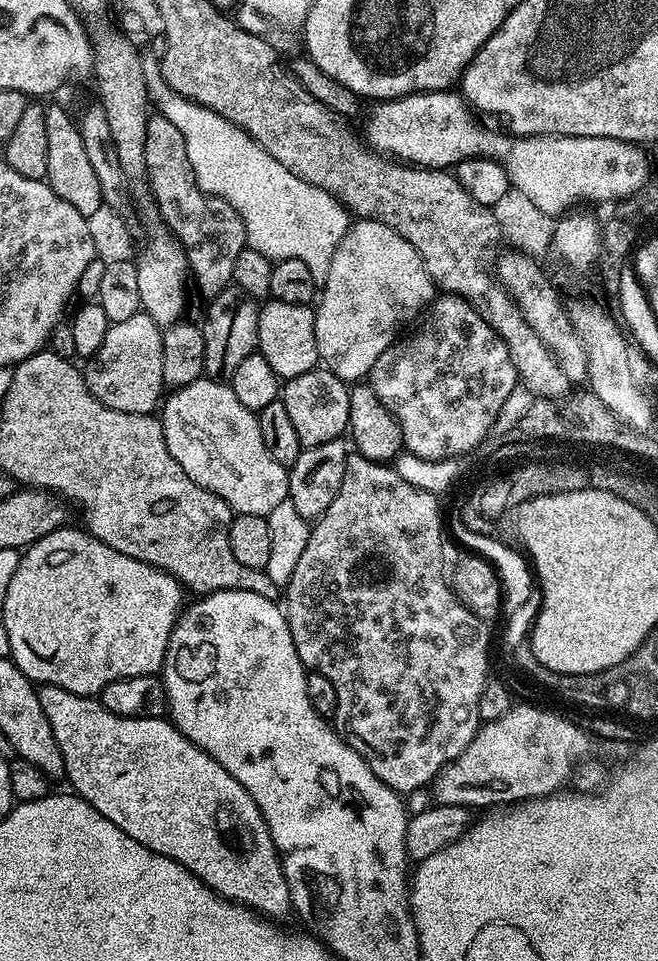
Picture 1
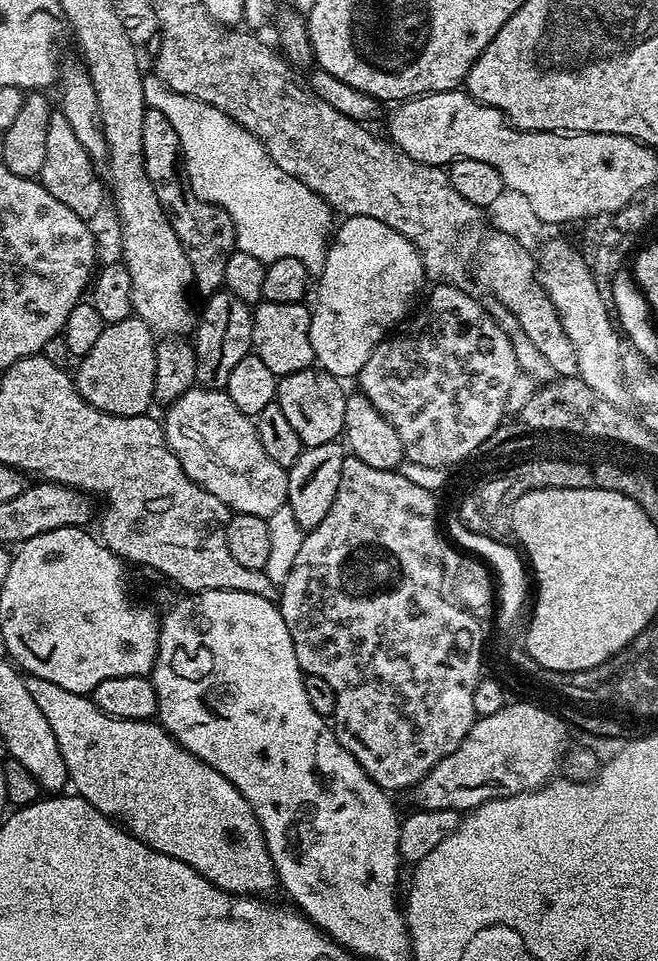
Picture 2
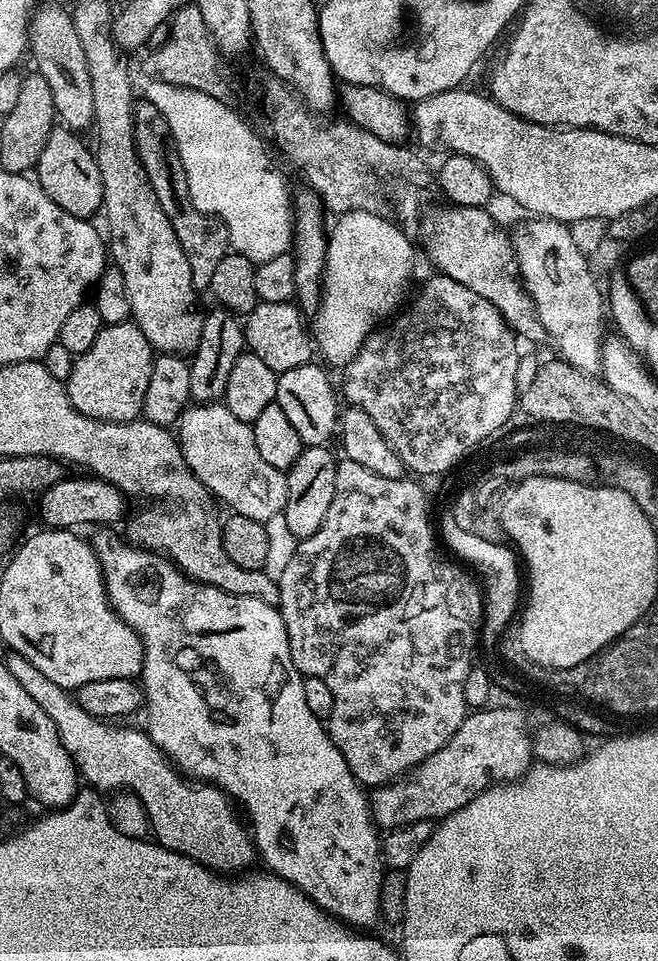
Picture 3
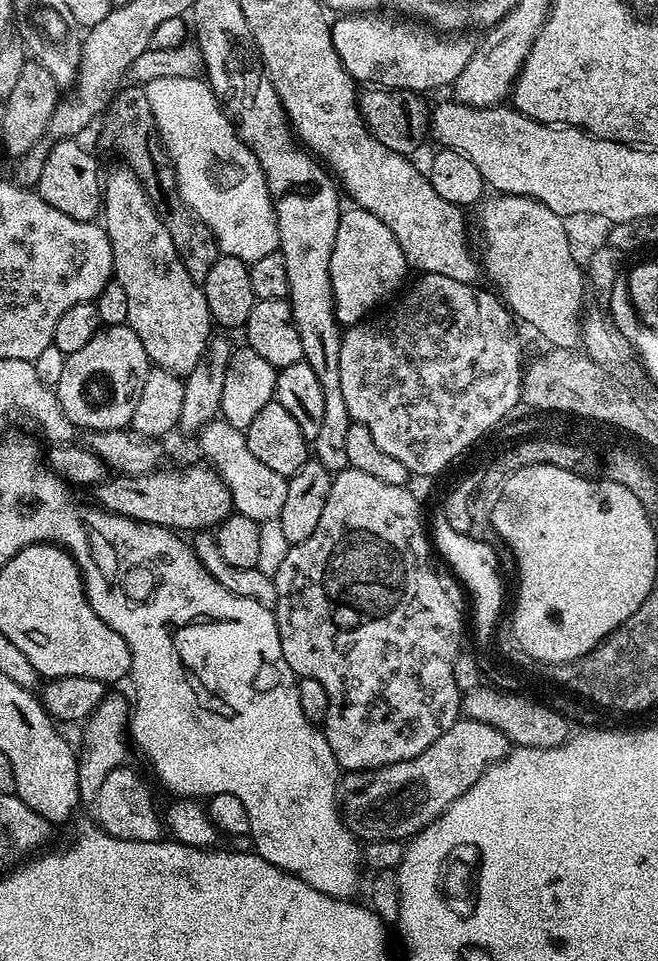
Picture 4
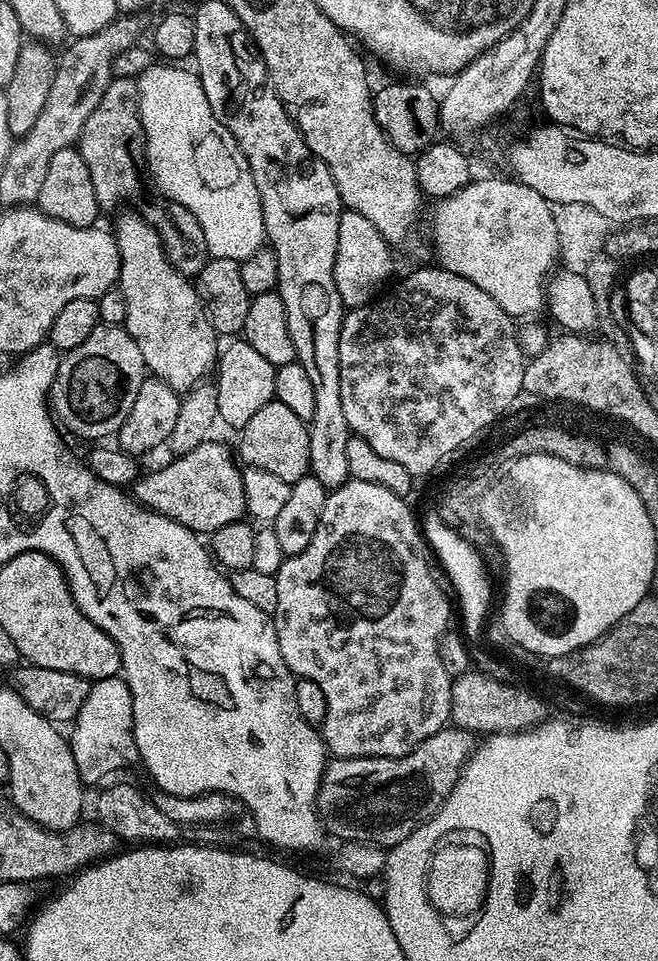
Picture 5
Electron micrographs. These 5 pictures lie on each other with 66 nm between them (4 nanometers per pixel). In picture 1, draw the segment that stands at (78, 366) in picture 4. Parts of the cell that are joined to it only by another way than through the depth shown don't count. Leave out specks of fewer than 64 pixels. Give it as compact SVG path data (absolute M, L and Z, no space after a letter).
M143 310L122 322L109 324L102 346L82 368L88 393L110 410L122 410L126 414L155 413L166 392L162 378L163 337L161 325Z

